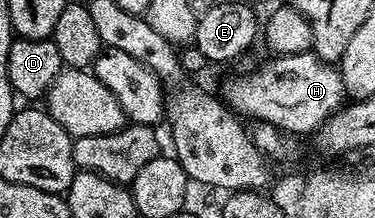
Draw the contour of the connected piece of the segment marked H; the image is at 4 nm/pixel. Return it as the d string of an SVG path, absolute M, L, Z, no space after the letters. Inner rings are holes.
M303 51L297 55L278 55L269 60L269 63L262 64L257 71L252 71L249 75L236 75L225 85L224 95L222 94L223 102L237 116L249 115L256 123L269 123L279 131L301 137L300 135L311 136L319 131L320 126L335 111L345 106L346 92L339 70L333 64L323 63L312 51Z

